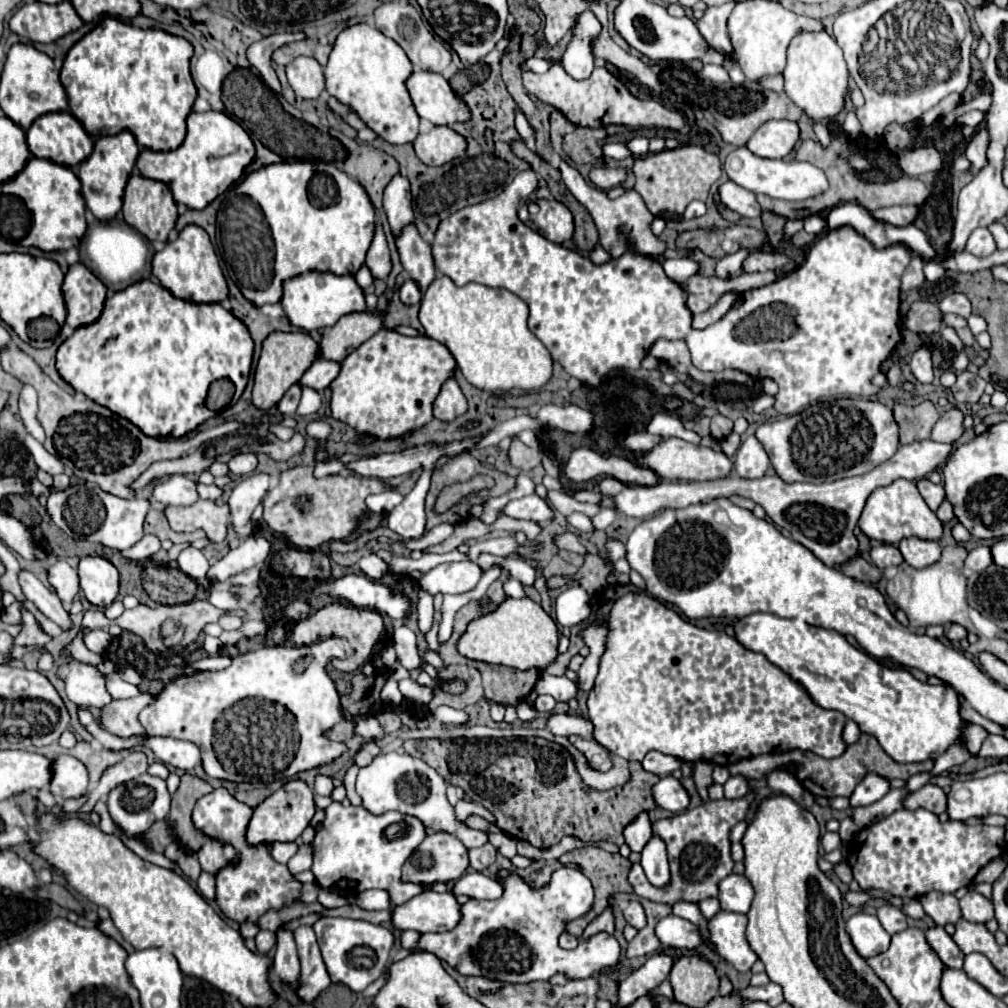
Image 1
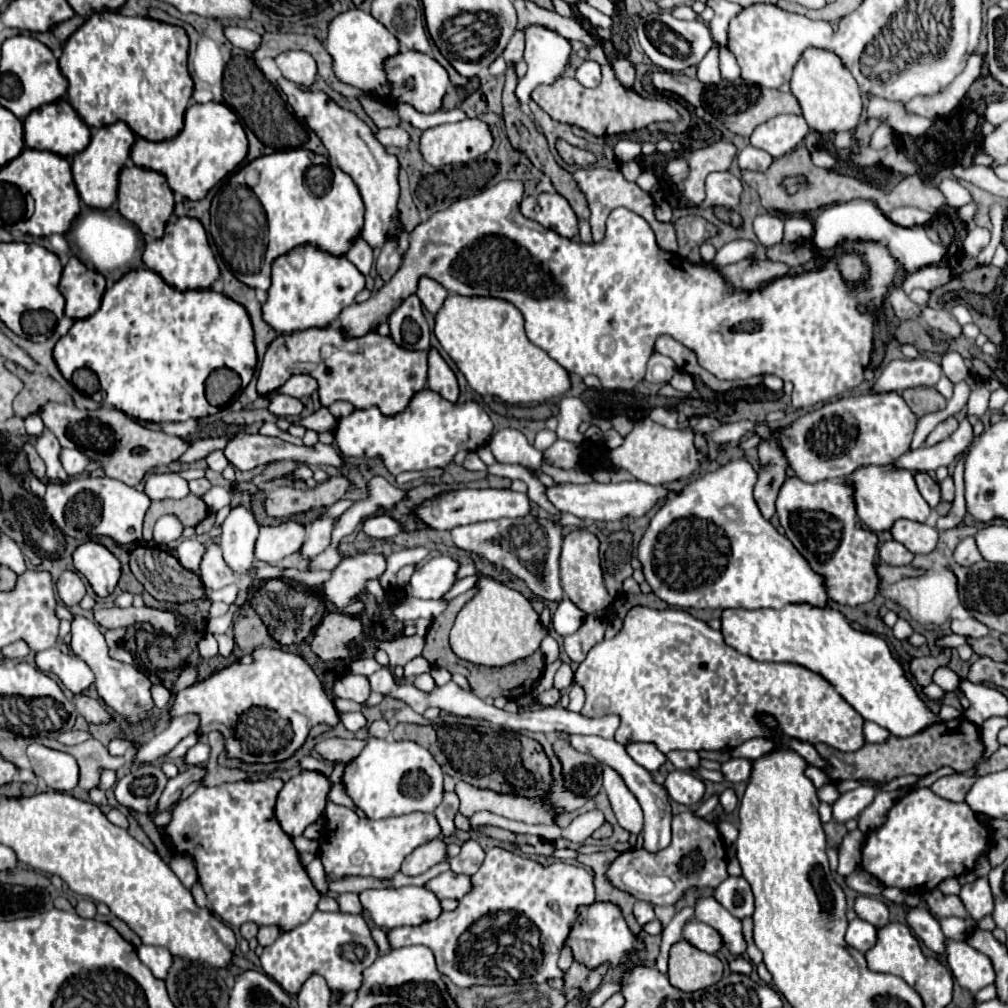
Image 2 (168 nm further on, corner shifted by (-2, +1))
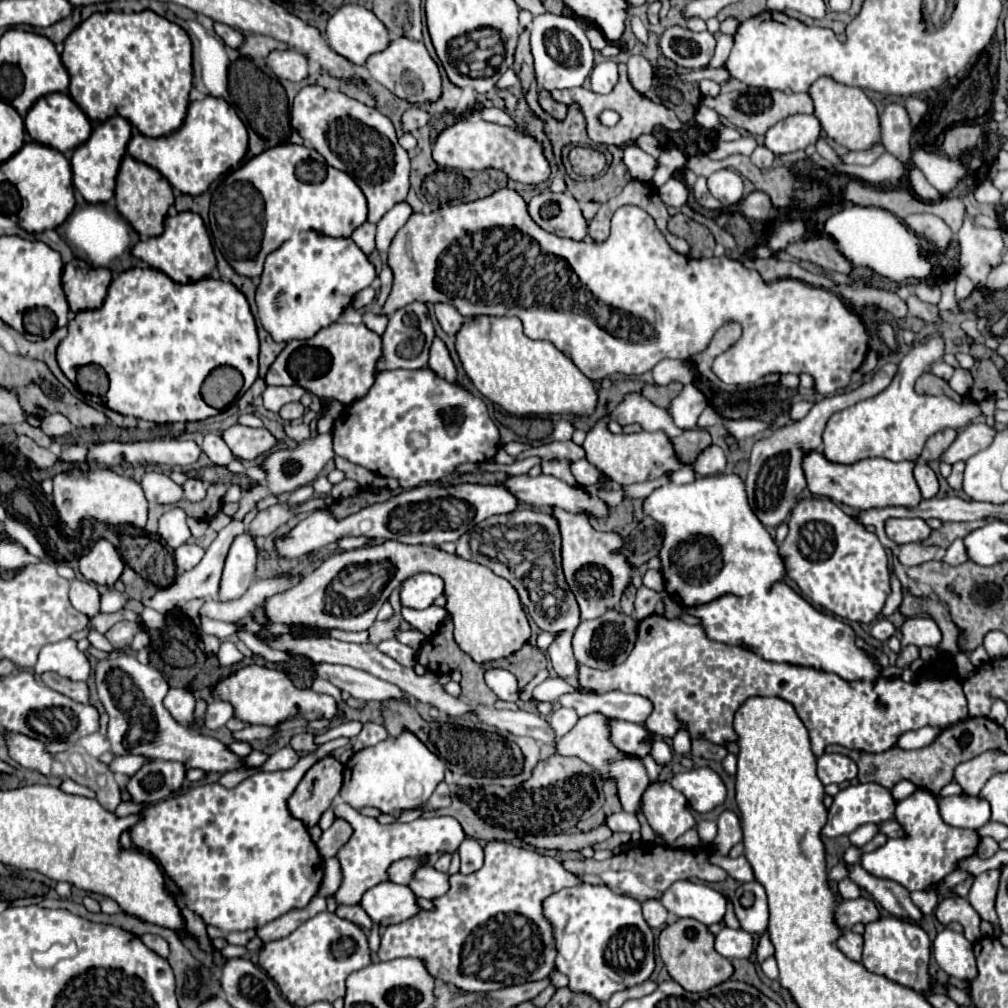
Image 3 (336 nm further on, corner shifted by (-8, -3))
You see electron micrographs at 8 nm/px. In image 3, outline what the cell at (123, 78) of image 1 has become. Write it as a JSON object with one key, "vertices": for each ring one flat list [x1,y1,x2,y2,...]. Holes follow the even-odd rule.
{"vertices":[[153,11,93,13,65,39,61,61,71,77,69,95,93,125,119,115,147,137,165,137,183,125,189,107,189,91,193,87,191,39,179,25,167,21,165,17,159,17]]}

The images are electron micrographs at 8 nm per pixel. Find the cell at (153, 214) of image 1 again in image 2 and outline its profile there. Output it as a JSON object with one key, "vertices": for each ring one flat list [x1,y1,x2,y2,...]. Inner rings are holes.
{"vertices":[[127,163,119,173,119,193,117,193,119,213,129,219,143,235,159,239,165,231,165,223,173,215,173,191,169,189,165,177,157,171,141,169,133,163]]}

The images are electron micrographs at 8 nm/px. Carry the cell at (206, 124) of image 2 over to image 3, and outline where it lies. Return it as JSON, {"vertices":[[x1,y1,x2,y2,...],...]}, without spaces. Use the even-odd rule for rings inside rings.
{"vertices":[[205,97,203,101,193,101,189,105,181,129,157,139,135,133,127,145,127,151,133,159,157,169,181,193,199,195,205,193,209,185,225,175,229,169,239,169,249,149,247,141,247,129,239,119,237,111,223,99]]}

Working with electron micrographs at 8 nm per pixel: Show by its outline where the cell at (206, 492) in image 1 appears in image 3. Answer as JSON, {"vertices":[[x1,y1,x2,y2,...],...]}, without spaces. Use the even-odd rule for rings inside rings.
{"vertices":[[189,479,183,483,183,489,185,489,185,497,189,501,203,501,205,499,205,493,207,493,207,487,203,481,199,479]]}

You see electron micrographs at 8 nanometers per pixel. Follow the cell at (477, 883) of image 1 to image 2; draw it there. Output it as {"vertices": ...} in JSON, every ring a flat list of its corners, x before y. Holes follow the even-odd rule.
{"vertices":[[447,871,429,879,425,887,439,899,461,899,469,891,469,877]]}

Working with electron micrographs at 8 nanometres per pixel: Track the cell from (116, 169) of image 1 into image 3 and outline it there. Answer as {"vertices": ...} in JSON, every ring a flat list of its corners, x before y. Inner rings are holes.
{"vertices":[[111,117,101,123,91,137,73,151,71,169,73,169,73,185,85,197,87,203,107,203,115,193,115,179,123,155,127,151,127,143,133,137,133,127,123,117]]}

